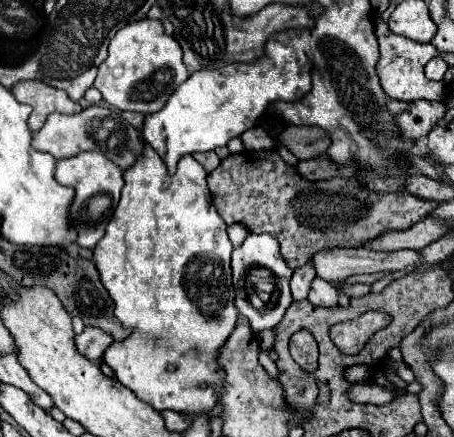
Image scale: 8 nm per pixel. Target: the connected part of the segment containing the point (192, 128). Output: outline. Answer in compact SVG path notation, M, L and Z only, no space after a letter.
M307 28L273 36L265 50L265 58L253 64L227 64L221 70L201 70L191 74L159 112L145 116L143 140L163 156L171 172L175 172L181 156L227 146L231 138L253 128L257 118L273 100L293 102L309 92L311 62L307 58Z

